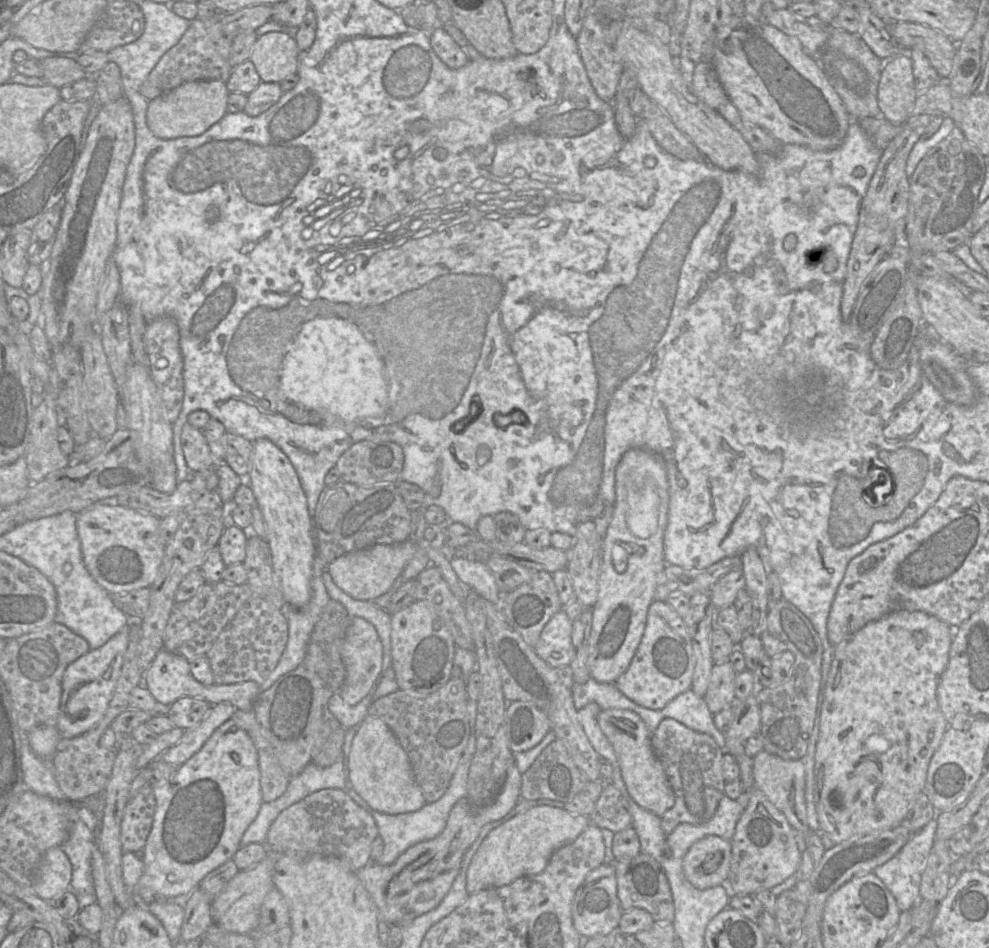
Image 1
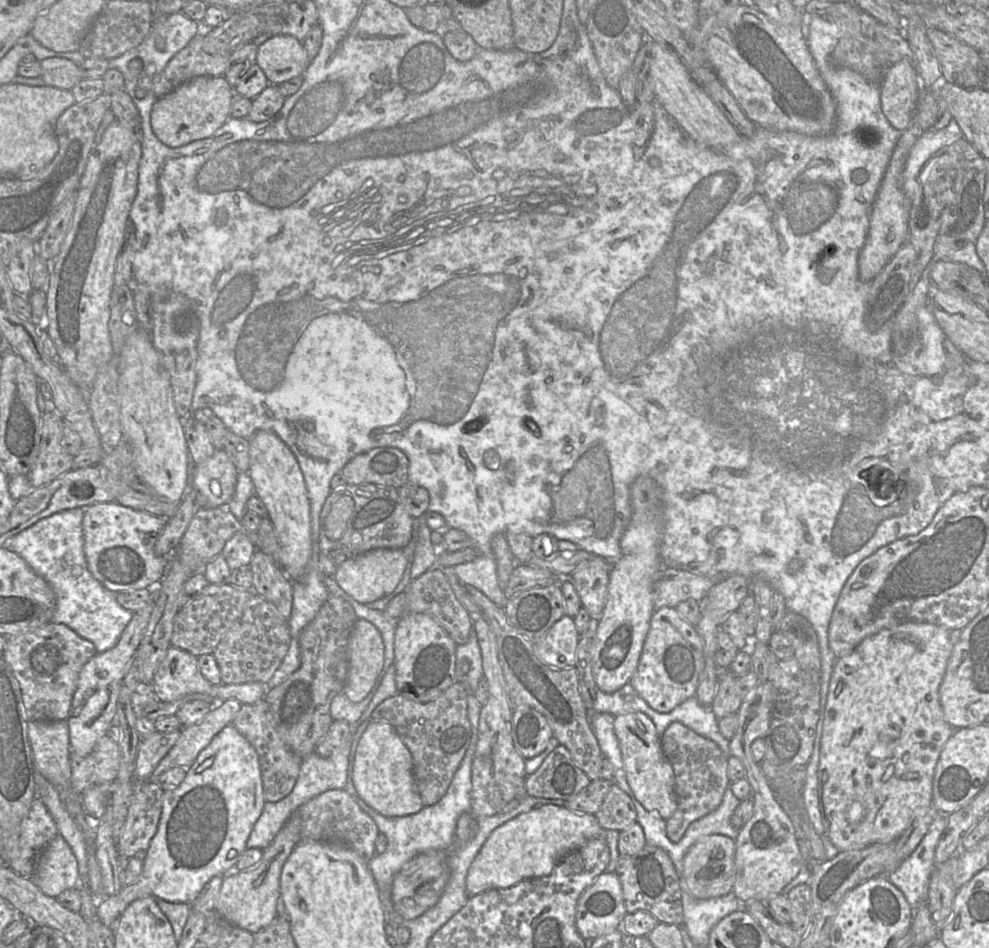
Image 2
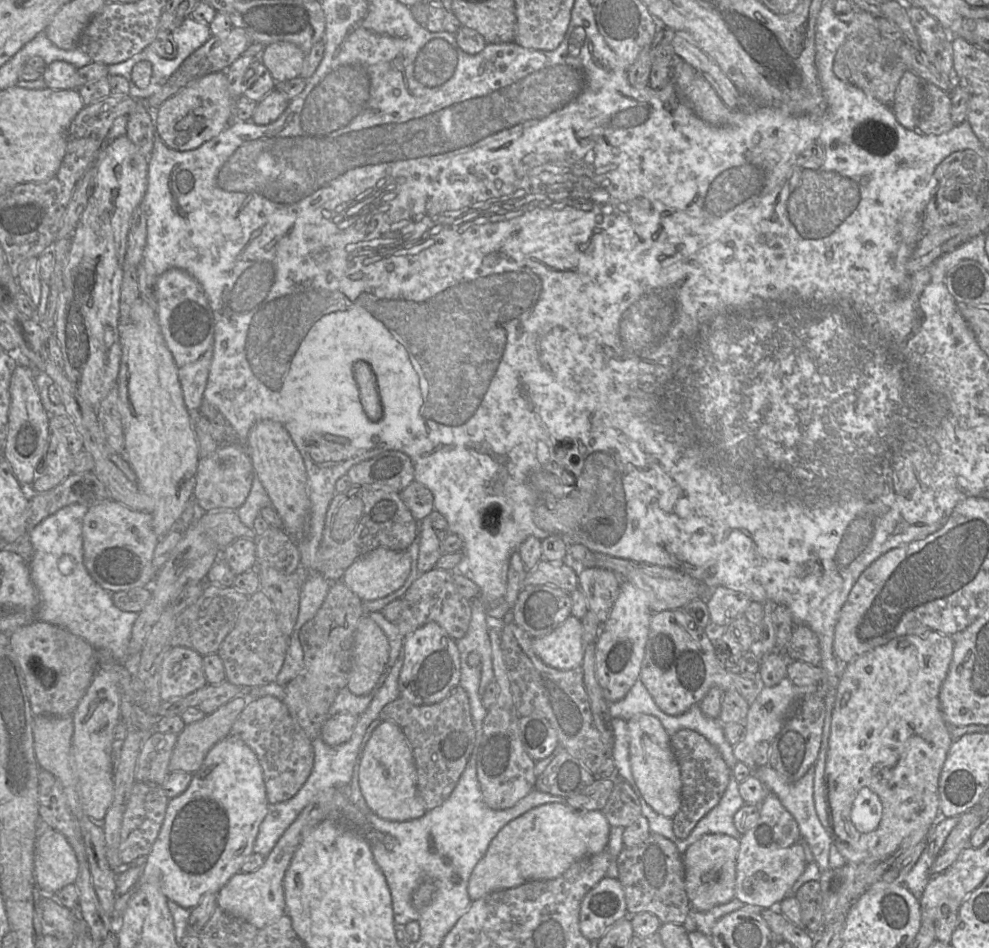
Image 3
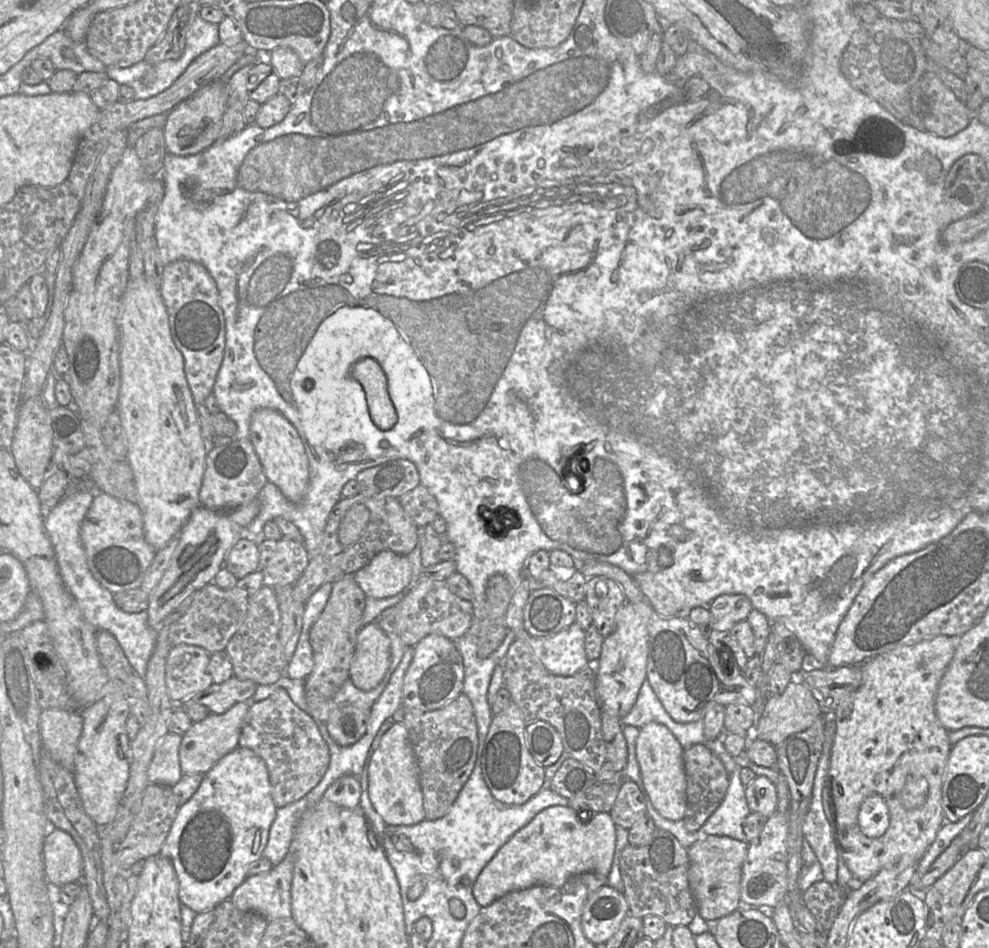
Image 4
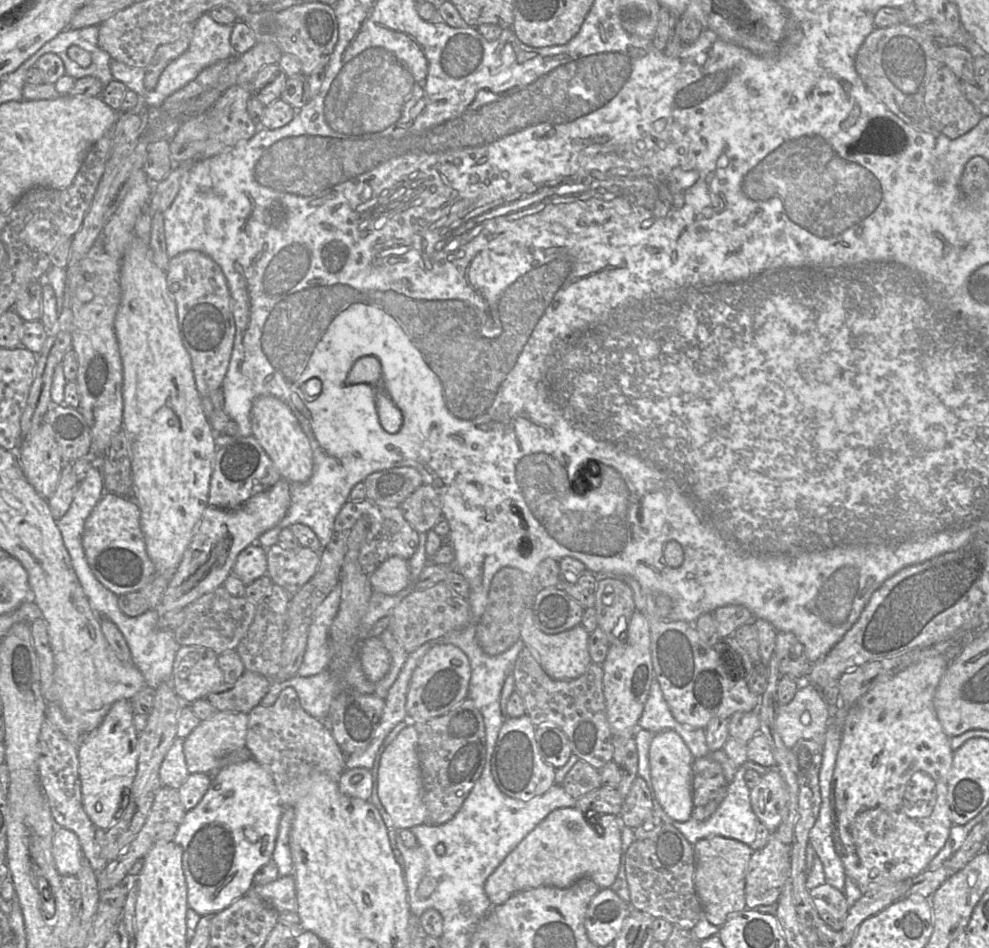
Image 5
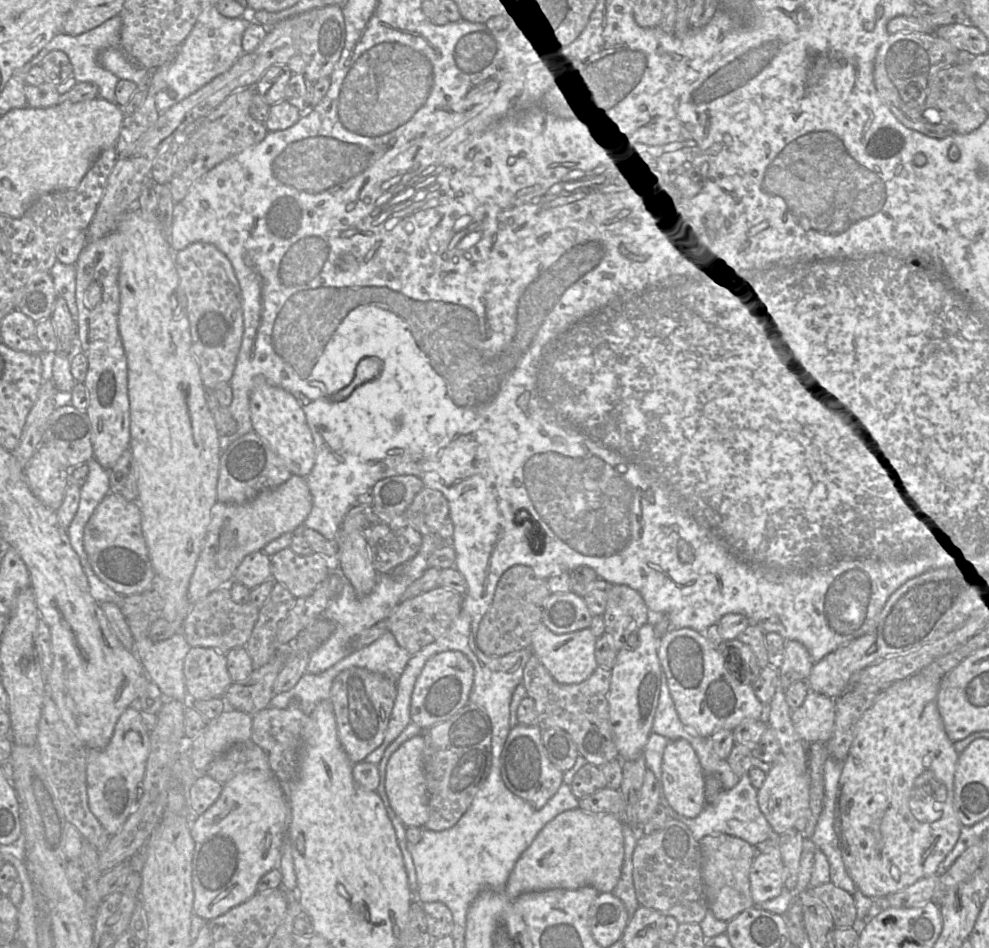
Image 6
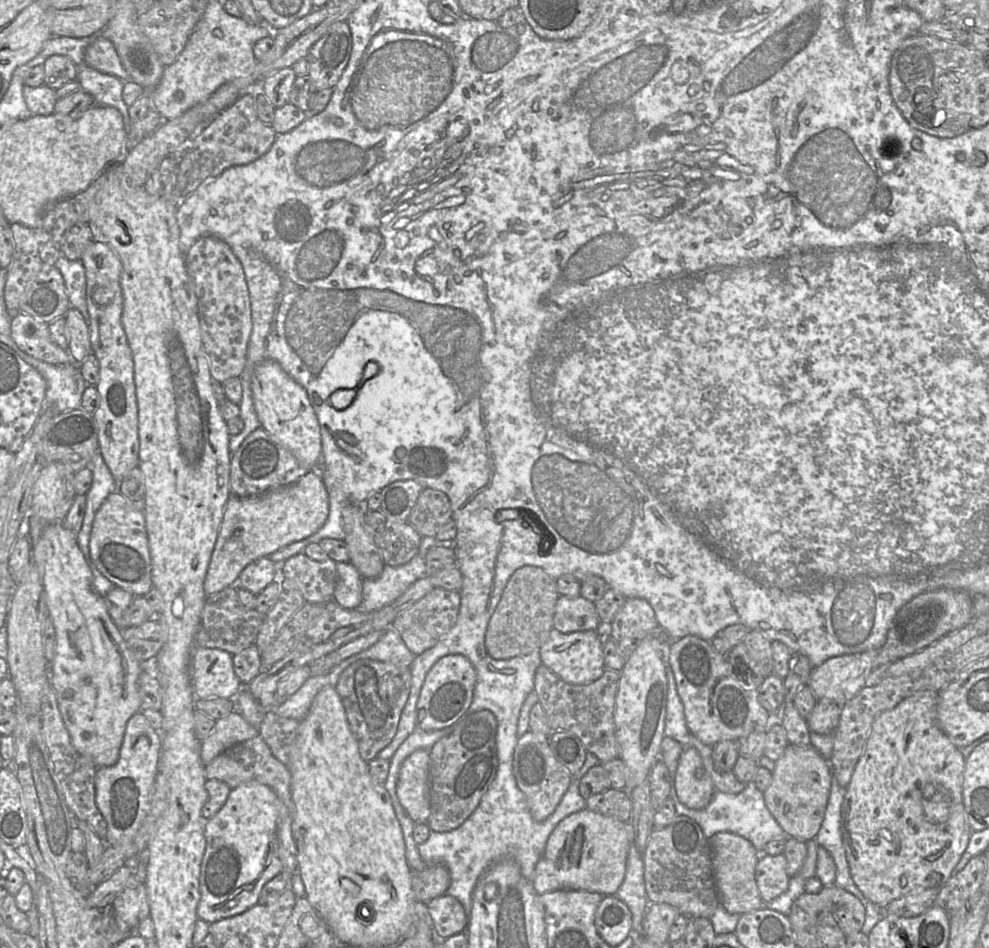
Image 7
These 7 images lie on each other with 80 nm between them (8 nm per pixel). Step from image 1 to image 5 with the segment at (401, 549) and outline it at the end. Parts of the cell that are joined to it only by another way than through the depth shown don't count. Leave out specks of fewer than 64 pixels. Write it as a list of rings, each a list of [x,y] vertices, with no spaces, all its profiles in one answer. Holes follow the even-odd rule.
[[[392,556],[383,561],[370,575],[374,592],[395,595],[410,585],[408,560]]]

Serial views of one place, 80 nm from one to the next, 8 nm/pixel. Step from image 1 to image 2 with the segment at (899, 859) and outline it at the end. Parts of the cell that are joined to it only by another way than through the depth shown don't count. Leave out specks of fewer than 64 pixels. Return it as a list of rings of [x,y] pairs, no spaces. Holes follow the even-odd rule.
[[[937,812],[928,832],[914,852],[887,879],[905,896],[913,909],[917,909],[927,894],[927,885],[935,866],[935,850],[947,826],[947,815]]]

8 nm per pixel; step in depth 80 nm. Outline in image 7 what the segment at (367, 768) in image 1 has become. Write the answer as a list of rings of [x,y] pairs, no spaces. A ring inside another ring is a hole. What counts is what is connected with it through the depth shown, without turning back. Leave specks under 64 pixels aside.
[[[418,749],[409,755],[401,764],[397,779],[397,798],[415,824],[427,823],[430,815],[430,757],[425,749]]]

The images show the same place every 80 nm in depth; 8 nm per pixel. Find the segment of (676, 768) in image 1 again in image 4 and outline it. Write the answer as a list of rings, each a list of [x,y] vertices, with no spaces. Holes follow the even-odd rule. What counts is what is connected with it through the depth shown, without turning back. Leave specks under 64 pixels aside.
[[[694,744],[685,748],[683,761],[686,776],[686,810],[682,821],[688,831],[694,832],[722,802],[729,785],[729,774],[721,760],[704,744]]]

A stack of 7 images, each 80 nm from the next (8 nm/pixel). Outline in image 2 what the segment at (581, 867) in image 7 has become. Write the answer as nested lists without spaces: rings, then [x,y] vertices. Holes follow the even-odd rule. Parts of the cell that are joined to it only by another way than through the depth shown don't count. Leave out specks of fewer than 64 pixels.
[[[552,804],[533,808],[490,834],[469,867],[467,894],[474,896],[491,889],[506,889],[523,880],[548,876],[564,856],[589,840],[603,836],[603,832],[595,815],[576,813]]]

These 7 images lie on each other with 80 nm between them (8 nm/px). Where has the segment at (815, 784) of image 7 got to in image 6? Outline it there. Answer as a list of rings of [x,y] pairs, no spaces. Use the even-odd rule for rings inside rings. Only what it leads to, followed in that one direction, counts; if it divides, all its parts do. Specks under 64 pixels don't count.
[[[780,753],[767,772],[763,785],[757,790],[759,808],[775,833],[783,834],[795,829],[802,834],[805,830],[811,815],[809,787],[807,769],[806,772],[798,772],[795,765]]]

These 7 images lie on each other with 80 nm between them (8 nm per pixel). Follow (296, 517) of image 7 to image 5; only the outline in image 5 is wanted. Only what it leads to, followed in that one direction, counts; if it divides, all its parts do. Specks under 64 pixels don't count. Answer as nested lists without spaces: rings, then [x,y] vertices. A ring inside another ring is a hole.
[[[280,480],[237,508],[220,509],[208,506],[203,511],[191,542],[155,609],[159,616],[175,609],[188,607],[204,594],[222,587],[227,577],[232,574],[239,553],[255,544],[264,532],[276,527],[284,518],[289,505],[290,483]]]

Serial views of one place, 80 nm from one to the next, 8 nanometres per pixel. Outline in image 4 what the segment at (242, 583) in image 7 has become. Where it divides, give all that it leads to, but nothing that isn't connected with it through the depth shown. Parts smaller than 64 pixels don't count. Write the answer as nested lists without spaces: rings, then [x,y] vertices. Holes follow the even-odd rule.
[[[241,538],[229,551],[225,567],[239,580],[259,569],[259,549],[254,539]]]

